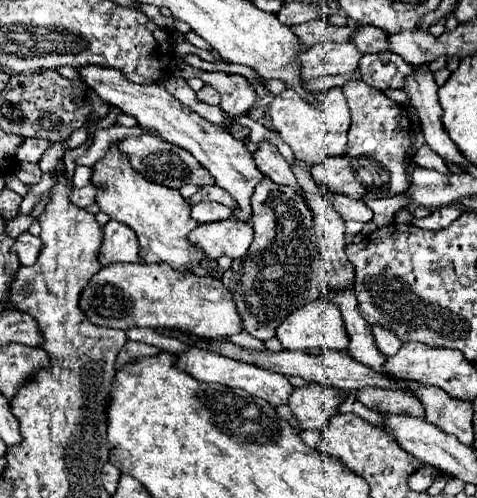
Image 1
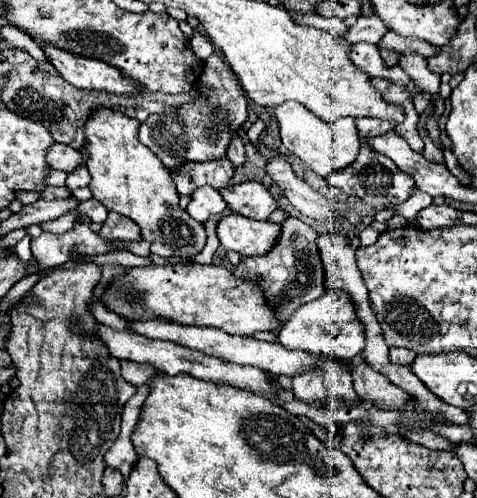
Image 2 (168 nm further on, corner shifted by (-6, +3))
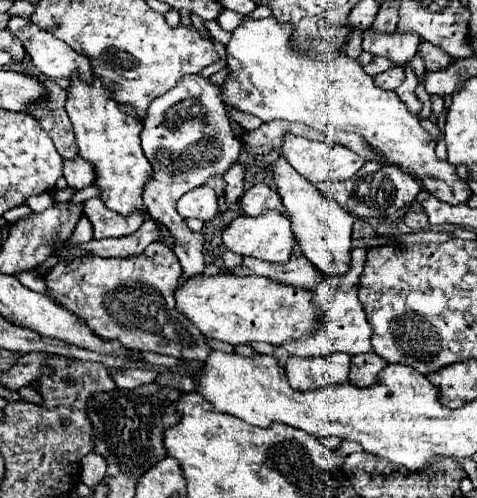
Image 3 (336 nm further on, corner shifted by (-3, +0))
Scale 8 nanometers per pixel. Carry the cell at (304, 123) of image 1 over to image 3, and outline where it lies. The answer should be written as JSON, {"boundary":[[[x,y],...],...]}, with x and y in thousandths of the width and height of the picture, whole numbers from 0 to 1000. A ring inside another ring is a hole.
{"boundary":[[[602,273],[602,281],[593,281],[593,297],[589,297],[593,313],[602,317],[602,325],[652,369],[673,369],[673,365],[719,365],[732,361],[769,321],[753,309],[744,309],[740,301],[715,293],[715,289],[690,289],[690,285],[656,285],[644,277],[627,277],[627,273]]]}

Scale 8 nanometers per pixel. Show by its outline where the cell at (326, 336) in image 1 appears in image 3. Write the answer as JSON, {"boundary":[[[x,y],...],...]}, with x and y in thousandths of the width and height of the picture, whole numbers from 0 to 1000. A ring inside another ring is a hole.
{"boundary":[[[761,498],[740,502],[732,542],[715,554],[686,554],[660,578],[660,610],[681,627],[677,659],[639,683],[618,683],[618,687],[593,691],[593,699],[606,711],[644,719],[644,715],[681,715],[681,711],[698,711],[698,707],[723,707],[732,715],[778,707],[782,663],[765,639],[761,610],[748,598],[748,570],[753,570],[753,550],[761,546],[761,534],[765,534],[765,514],[769,514],[769,502],[761,502]]]}

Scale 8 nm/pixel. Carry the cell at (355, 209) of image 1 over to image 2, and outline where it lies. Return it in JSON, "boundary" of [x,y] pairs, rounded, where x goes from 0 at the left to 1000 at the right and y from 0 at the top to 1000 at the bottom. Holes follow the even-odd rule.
{"boundary":[[[872,384],[868,392],[860,392],[847,408],[839,408],[839,412],[813,412],[809,420],[826,420],[834,432],[843,432],[855,448],[864,448],[864,444],[872,444],[872,432],[885,424],[885,420],[893,420],[897,412],[906,412],[906,396],[901,392],[893,392],[889,384]]]}

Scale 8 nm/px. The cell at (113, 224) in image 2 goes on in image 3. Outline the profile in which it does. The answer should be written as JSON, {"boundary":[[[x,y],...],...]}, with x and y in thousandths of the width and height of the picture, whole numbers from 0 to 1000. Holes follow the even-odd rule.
{"boundary":[[[191,398],[174,414],[178,414],[174,430],[195,450],[195,478],[199,482],[254,478],[254,474],[279,470],[304,446],[300,426],[283,422],[270,434],[254,434],[245,426],[233,426],[224,414],[216,414],[216,406],[208,398]]]}

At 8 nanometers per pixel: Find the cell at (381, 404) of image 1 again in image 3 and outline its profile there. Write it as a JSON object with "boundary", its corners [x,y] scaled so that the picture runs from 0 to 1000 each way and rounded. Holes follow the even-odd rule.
{"boundary":[[[765,707],[765,711],[748,711],[736,723],[736,747],[732,747],[732,763],[736,771],[753,775],[753,779],[769,779],[778,771],[786,771],[790,751],[811,735],[811,727],[790,715],[786,707]]]}

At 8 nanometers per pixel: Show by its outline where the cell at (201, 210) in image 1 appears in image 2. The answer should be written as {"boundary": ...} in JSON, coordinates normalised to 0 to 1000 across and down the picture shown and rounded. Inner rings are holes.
{"boundary":[[[423,376],[403,388],[403,404],[394,408],[394,428],[411,444],[428,448],[440,436],[457,436],[474,420],[474,404],[449,376]]]}

